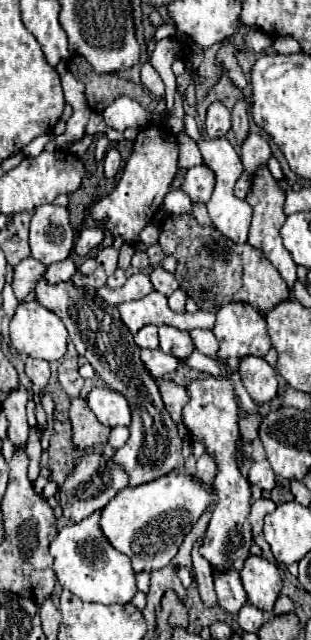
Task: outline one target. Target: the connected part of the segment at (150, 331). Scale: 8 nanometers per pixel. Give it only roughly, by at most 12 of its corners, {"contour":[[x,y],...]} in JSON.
{"contour":[[143,326],[135,334],[139,348],[159,346],[157,326]]}

